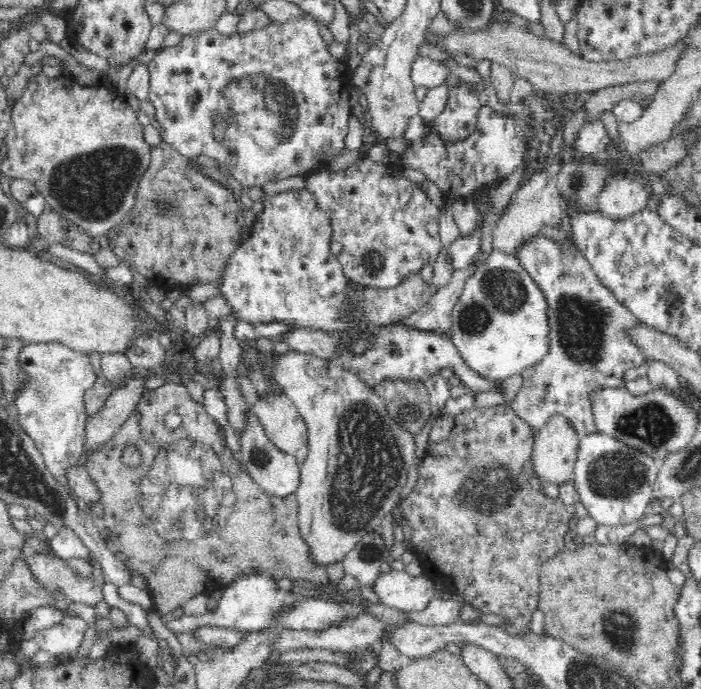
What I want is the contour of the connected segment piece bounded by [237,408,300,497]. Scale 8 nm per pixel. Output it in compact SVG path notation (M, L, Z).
M253 408L245 412L245 419L241 426L242 432L238 436L239 464L244 471L266 495L288 496L294 494L300 484L299 464L297 459L288 453L282 452L264 430L264 423L260 423L260 417L256 415Z

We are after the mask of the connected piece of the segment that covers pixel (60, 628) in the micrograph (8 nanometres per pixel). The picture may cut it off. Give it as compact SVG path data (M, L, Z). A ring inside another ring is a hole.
M65 616L60 623L52 628L38 630L34 639L40 649L50 655L66 658L71 654L77 654L82 648L82 642L88 630L88 623L78 616Z

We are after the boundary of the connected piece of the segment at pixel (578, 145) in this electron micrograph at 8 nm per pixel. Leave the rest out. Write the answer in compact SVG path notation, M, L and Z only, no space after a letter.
M602 119L584 121L574 140L573 149L578 155L595 156L606 154L611 138Z

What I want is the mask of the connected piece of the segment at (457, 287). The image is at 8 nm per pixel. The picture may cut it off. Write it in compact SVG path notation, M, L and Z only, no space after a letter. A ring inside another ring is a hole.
M481 251L475 255L473 265L466 268L457 269L452 274L452 280L443 288L440 288L428 305L421 308L411 318L404 317L398 319L397 324L403 324L403 328L408 328L411 324L415 325L412 330L420 332L435 332L442 336L449 336L452 330L452 310L458 303L462 295L466 279L475 271L475 268L483 261L486 254Z

